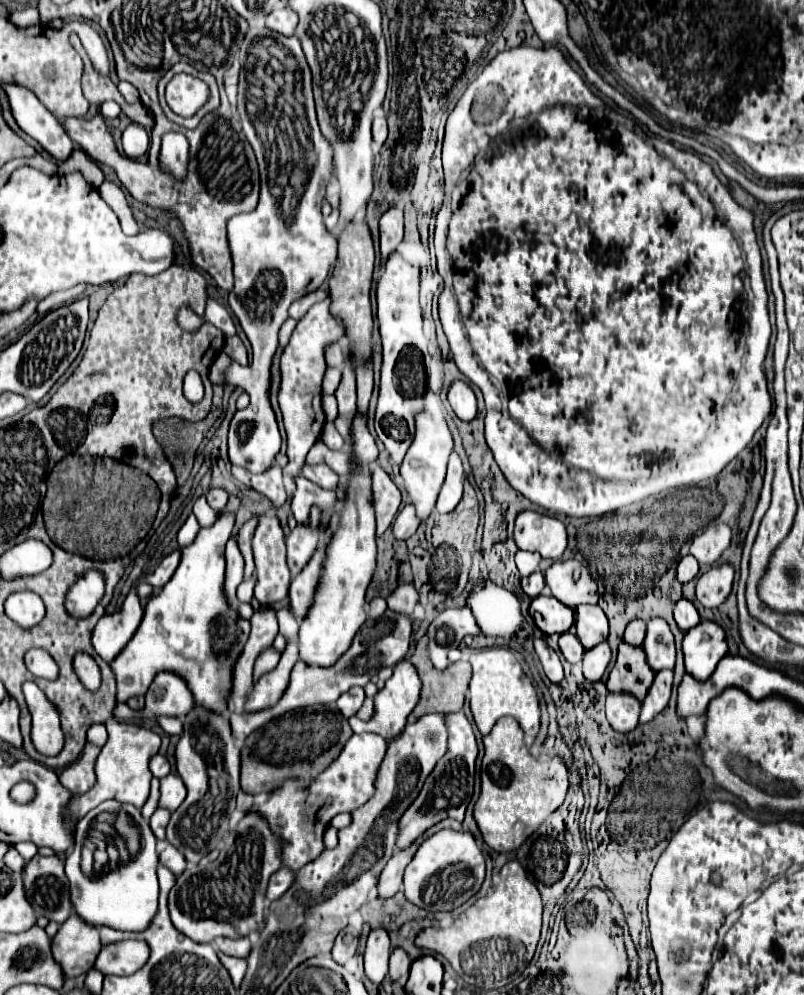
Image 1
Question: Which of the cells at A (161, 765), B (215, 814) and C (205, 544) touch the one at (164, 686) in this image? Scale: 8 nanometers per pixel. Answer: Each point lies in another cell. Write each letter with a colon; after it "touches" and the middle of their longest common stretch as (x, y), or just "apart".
A: apart
B: touches (188, 711)
C: touches (175, 673)

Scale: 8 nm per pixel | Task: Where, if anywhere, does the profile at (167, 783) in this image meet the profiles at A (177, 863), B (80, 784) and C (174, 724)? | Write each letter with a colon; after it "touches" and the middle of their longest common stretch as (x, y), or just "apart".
A: apart
B: apart
C: apart

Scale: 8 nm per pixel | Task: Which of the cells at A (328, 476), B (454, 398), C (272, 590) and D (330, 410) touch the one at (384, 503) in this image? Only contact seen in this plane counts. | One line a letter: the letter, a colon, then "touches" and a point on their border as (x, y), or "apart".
A: apart
B: apart
C: apart
D: apart

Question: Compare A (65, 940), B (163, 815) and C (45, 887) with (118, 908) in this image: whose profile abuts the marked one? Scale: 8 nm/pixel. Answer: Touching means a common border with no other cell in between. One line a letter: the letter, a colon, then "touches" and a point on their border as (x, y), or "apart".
A: touches (84, 921)
B: touches (152, 832)
C: touches (68, 887)

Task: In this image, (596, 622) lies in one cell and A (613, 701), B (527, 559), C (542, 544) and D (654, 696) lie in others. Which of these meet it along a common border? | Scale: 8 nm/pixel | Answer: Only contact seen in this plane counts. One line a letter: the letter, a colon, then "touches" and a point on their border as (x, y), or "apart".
A: apart
B: apart
C: apart
D: apart

